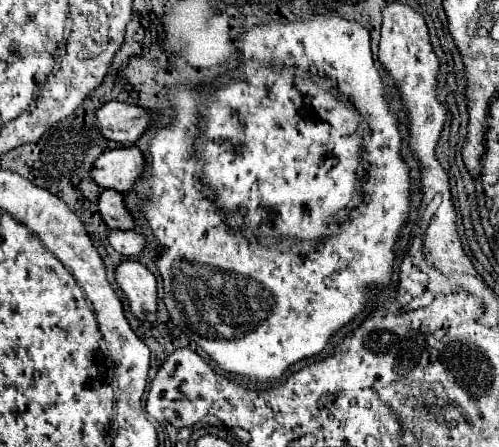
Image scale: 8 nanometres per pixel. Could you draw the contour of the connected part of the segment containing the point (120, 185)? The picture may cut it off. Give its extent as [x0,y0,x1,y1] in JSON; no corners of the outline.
[92,147,144,193]

